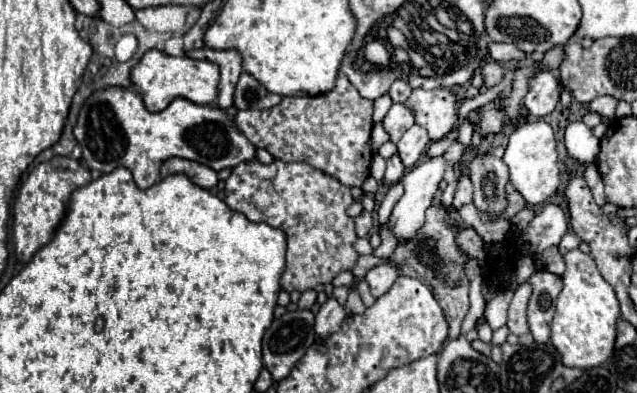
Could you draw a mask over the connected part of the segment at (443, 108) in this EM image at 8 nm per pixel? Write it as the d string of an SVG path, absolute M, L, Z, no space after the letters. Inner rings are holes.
M414 89L406 99L418 125L428 129L430 139L442 139L456 123L456 97L448 89Z

